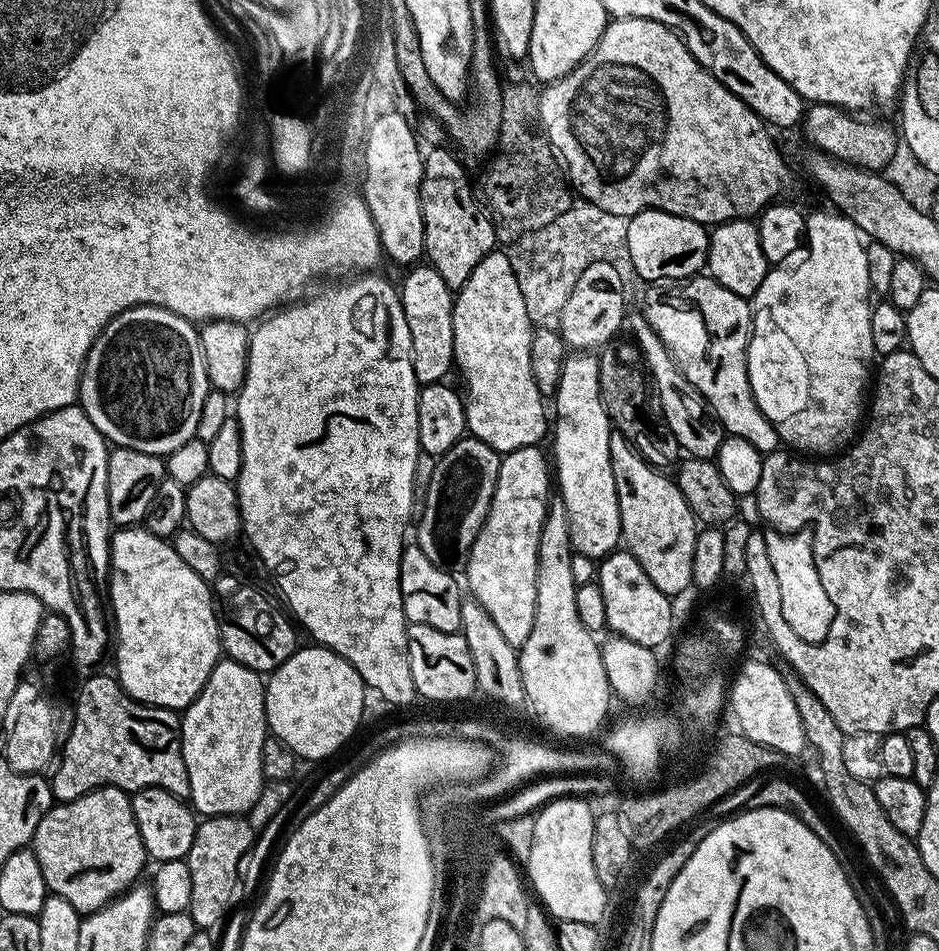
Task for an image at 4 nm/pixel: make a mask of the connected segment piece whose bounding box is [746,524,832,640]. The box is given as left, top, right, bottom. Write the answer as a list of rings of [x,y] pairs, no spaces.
[[[800,524],[796,528],[796,536],[790,540],[778,540],[774,529],[761,527],[759,536],[753,538],[746,548],[746,558],[756,558],[770,568],[770,580],[776,582],[772,592],[772,606],[776,606],[778,622],[786,626],[786,630],[796,630],[806,640],[820,640],[832,618],[832,604],[822,588],[820,578],[820,556],[816,550],[816,526]]]

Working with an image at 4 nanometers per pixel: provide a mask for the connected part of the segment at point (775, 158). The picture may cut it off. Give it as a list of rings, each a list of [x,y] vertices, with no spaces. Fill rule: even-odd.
[[[646,18],[609,19],[604,27],[602,38],[598,38],[594,50],[590,50],[587,58],[577,68],[570,70],[570,74],[566,74],[561,80],[551,81],[545,88],[548,89],[543,89],[539,93],[542,132],[558,153],[571,187],[579,195],[581,192],[584,195],[581,197],[587,203],[598,206],[610,214],[631,218],[646,208],[660,208],[664,212],[685,216],[705,226],[715,226],[725,224],[727,220],[747,220],[759,217],[760,213],[779,197],[776,195],[788,184],[788,164],[784,161],[783,154],[776,149],[775,142],[772,141],[771,134],[773,133],[769,125],[765,124],[758,114],[754,114],[754,110],[750,110],[746,102],[742,102],[730,89],[722,86],[722,82],[715,80],[693,58],[690,50],[686,50],[686,46],[676,33],[653,20]]]

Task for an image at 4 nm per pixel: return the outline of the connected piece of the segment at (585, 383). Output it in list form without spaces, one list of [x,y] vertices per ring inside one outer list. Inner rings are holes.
[[[572,354],[568,359],[564,361],[562,366],[562,378],[558,382],[558,390],[554,397],[554,403],[556,403],[556,420],[554,416],[554,427],[550,432],[550,440],[552,436],[552,452],[554,457],[554,478],[560,482],[560,492],[558,492],[558,498],[566,506],[566,518],[570,518],[570,538],[572,539],[573,549],[579,555],[589,556],[591,560],[601,561],[605,556],[609,556],[611,552],[617,551],[622,544],[622,533],[620,527],[622,526],[622,518],[620,517],[620,503],[618,502],[618,490],[614,486],[614,470],[612,469],[612,463],[610,462],[610,438],[614,431],[614,425],[609,420],[606,410],[604,409],[604,403],[600,397],[600,382],[602,379],[602,368],[600,372],[600,364],[595,360],[595,355],[592,354]]]

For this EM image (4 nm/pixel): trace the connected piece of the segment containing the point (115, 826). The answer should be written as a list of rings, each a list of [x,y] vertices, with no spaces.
[[[120,787],[95,788],[82,798],[53,805],[32,835],[30,850],[38,858],[38,866],[42,869],[49,893],[66,898],[82,916],[97,912],[133,887],[148,863],[145,843],[134,820],[131,795]]]

